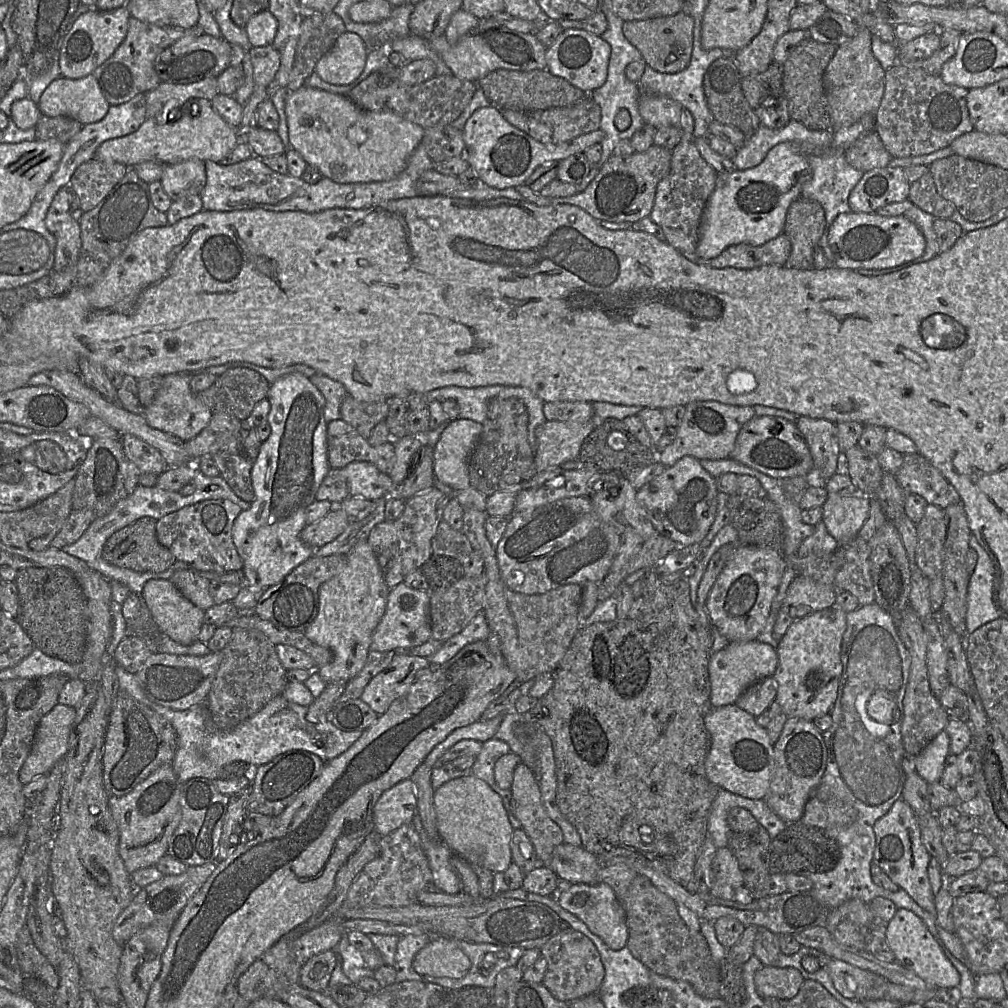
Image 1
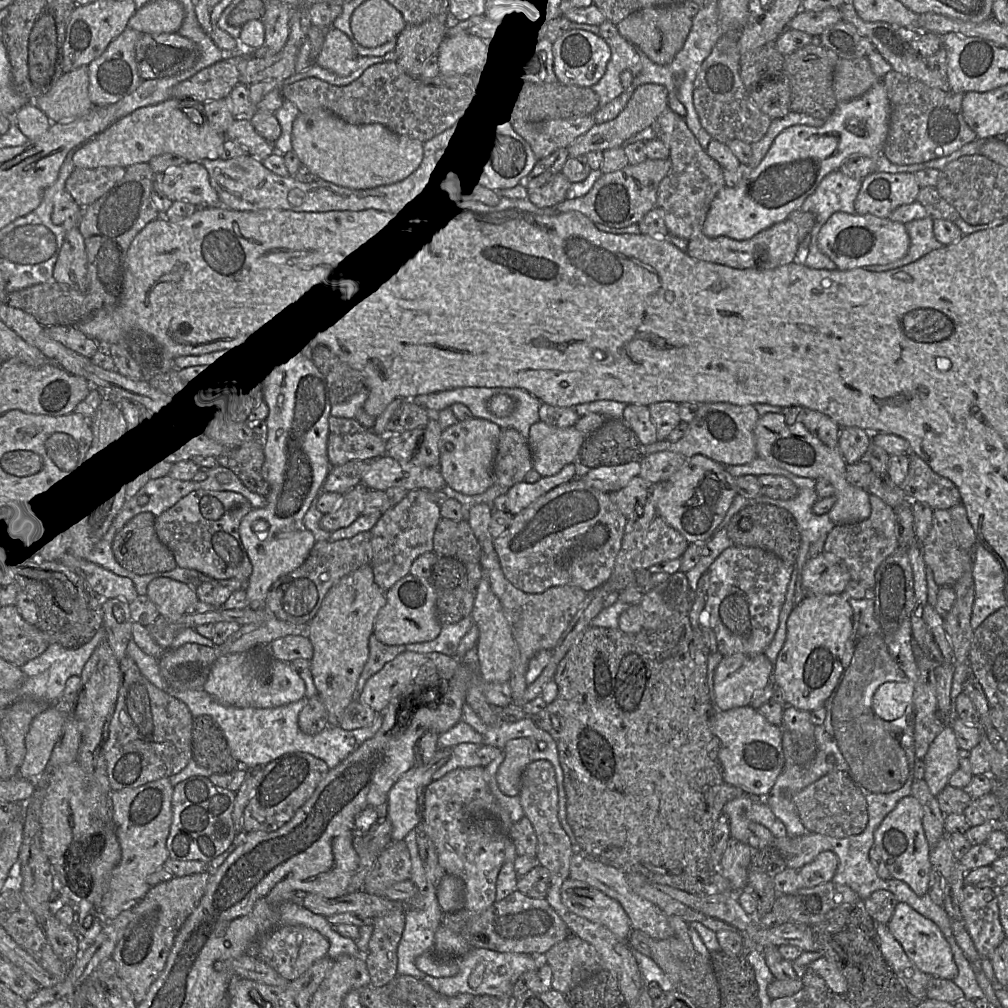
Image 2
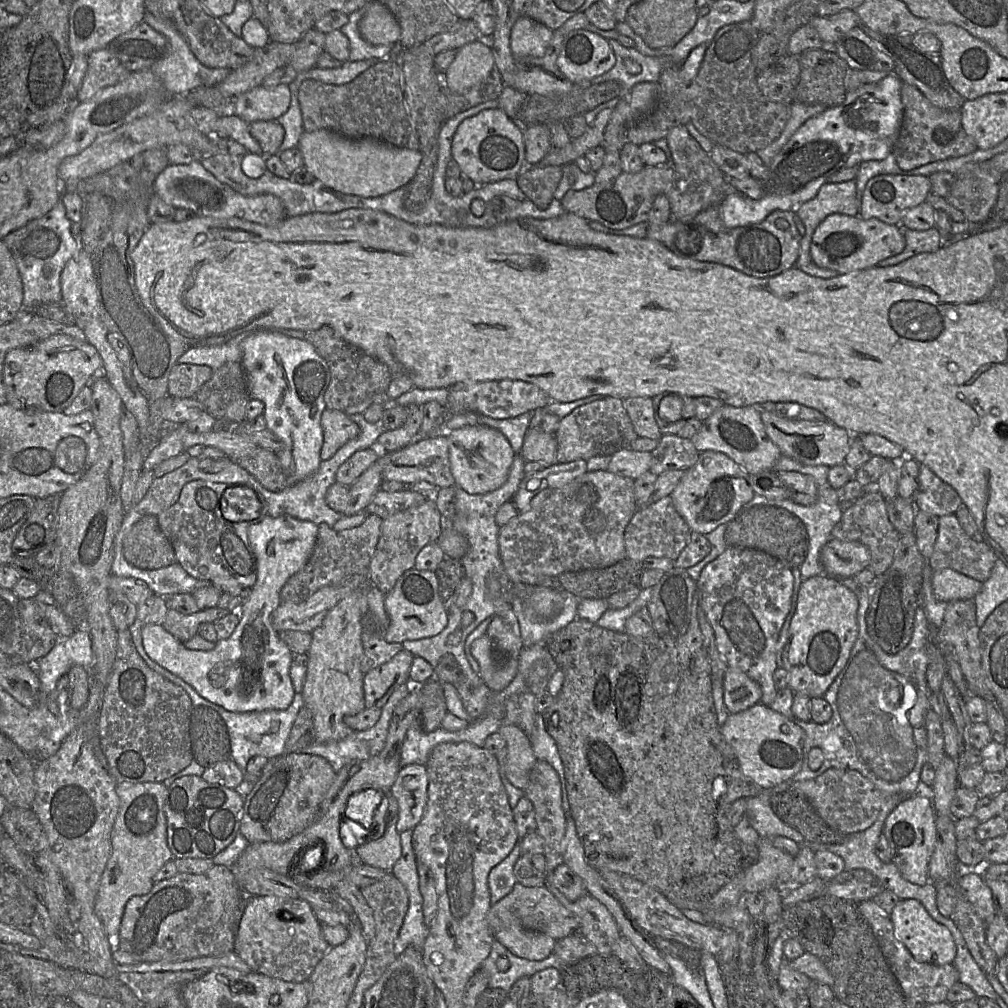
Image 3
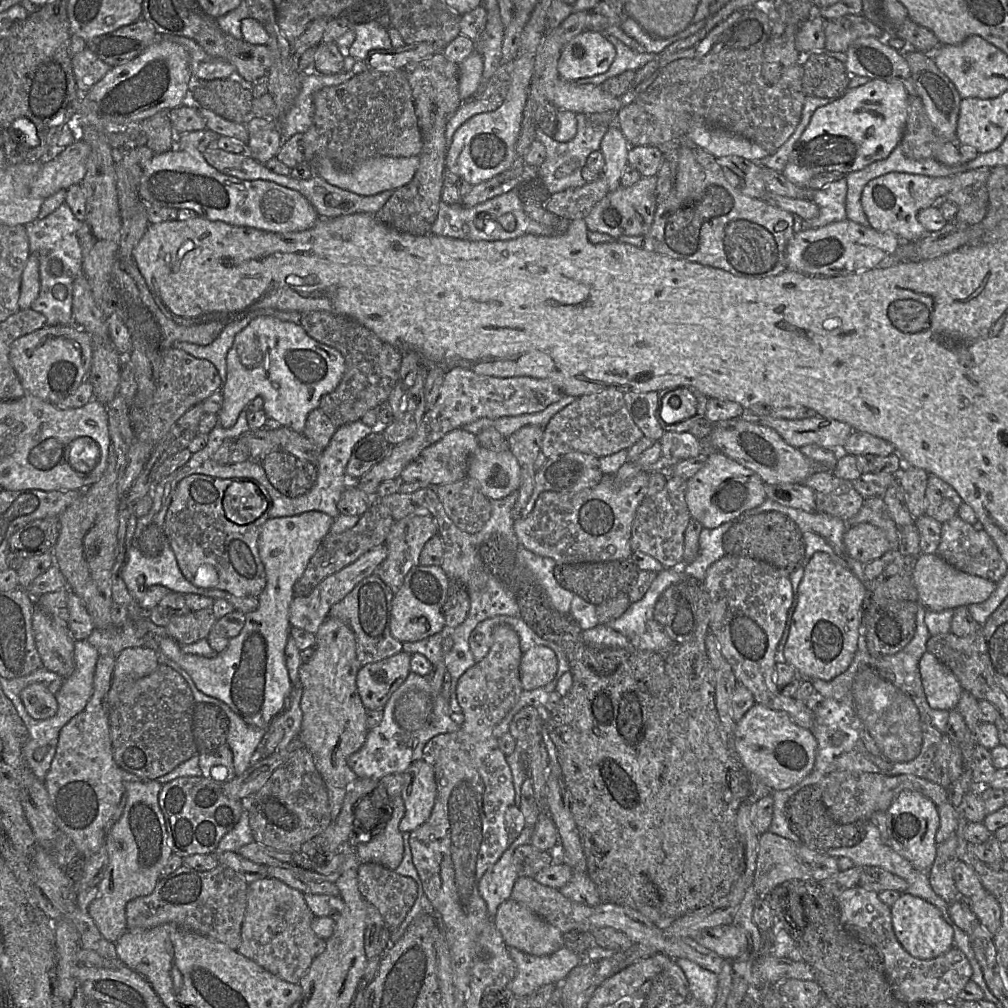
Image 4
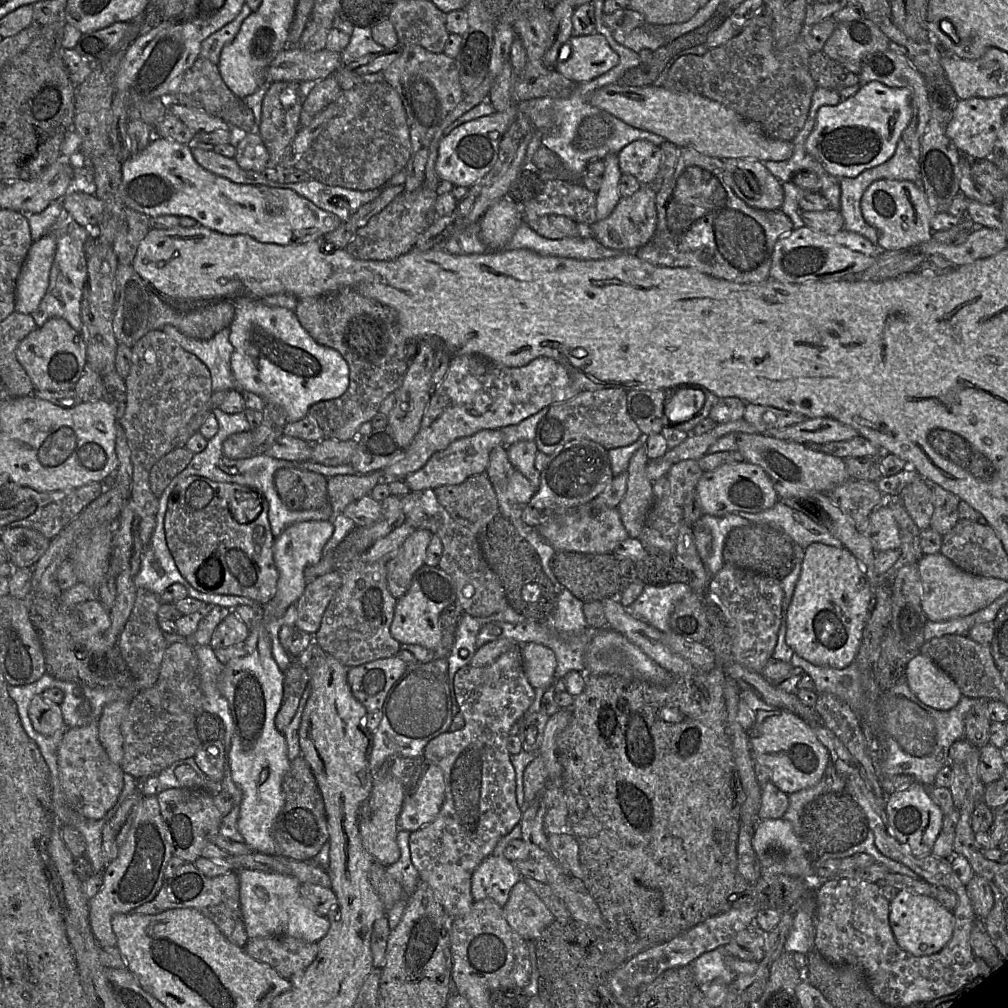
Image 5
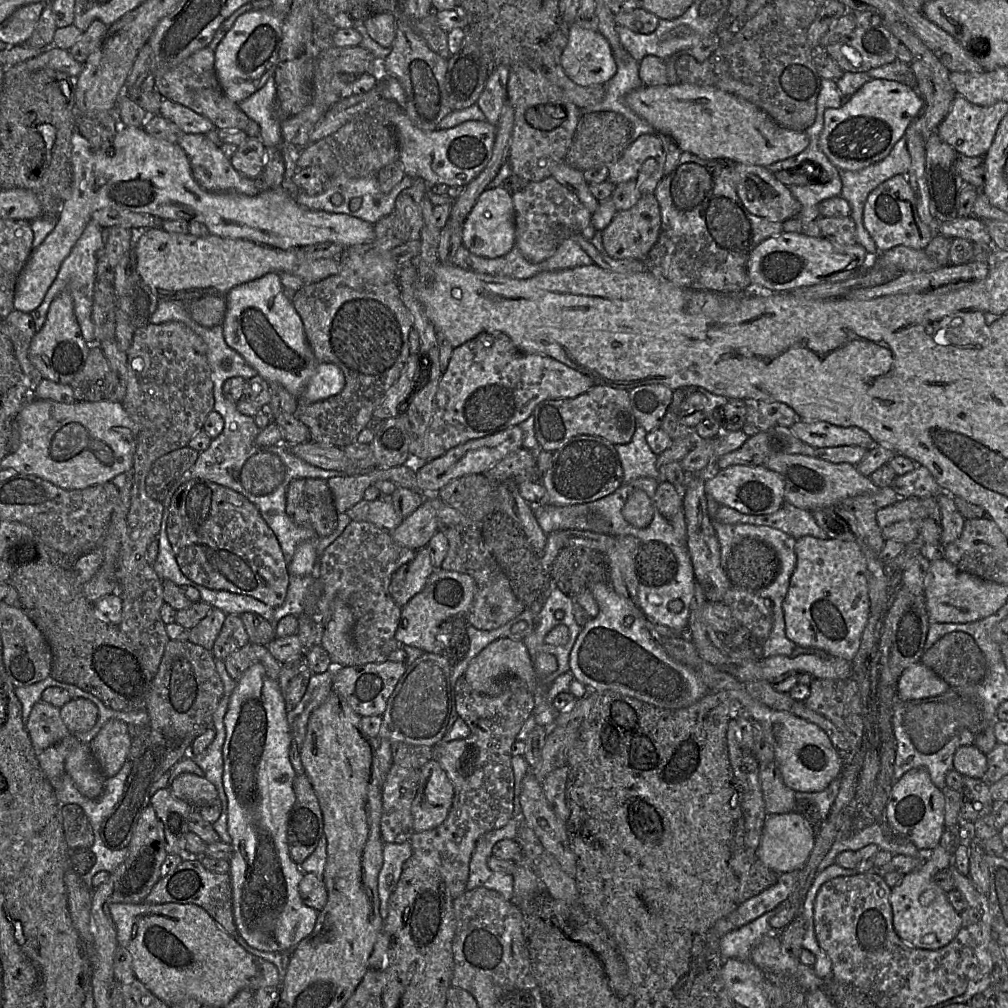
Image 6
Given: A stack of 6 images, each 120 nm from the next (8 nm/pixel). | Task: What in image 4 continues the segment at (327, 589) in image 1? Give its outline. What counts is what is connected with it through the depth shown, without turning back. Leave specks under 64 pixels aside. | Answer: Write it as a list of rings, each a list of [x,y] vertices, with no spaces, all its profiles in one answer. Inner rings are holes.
[[[327,617],[315,633],[315,639],[315,652],[312,658],[299,667],[302,688],[300,708],[303,717],[298,737],[303,747],[310,752],[314,765],[324,780],[328,792],[331,820],[334,820],[341,810],[347,790],[358,778],[348,766],[348,758],[365,743],[368,733],[367,709],[362,703],[356,685],[356,675],[361,665],[357,660],[356,641],[352,629],[339,619]]]

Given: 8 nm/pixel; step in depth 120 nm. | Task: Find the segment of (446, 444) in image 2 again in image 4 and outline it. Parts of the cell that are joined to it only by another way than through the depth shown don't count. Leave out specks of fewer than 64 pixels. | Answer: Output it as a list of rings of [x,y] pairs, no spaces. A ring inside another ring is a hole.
[[[479,446],[470,458],[468,477],[478,481],[486,497],[498,500],[519,489],[521,468],[510,449],[496,452]]]

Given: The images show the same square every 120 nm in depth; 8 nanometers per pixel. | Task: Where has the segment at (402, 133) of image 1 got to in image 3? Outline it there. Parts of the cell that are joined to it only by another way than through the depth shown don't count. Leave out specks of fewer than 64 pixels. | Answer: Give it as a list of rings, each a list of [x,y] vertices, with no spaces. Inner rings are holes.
[[[327,129],[315,132],[304,131],[297,147],[302,153],[304,167],[316,180],[332,190],[364,198],[379,197],[407,185],[415,176],[422,160],[419,150],[398,148],[369,137],[351,139]]]

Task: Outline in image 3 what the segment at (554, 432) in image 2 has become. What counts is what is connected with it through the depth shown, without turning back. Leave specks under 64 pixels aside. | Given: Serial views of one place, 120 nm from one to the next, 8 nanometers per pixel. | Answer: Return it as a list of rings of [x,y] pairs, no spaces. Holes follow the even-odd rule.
[[[528,428],[521,455],[525,462],[541,462],[544,467],[558,463],[557,440],[554,433],[545,433]]]

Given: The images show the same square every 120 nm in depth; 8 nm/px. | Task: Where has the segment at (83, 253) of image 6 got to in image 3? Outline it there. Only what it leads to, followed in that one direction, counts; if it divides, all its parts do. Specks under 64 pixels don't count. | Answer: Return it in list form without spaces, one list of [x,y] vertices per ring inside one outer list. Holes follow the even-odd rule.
[[[59,179],[60,200],[44,216],[29,221],[10,232],[2,240],[9,248],[22,281],[22,311],[32,311],[42,303],[62,303],[60,276],[67,261],[78,251],[79,239],[72,234],[72,222],[66,216],[61,202],[66,192],[65,184]]]

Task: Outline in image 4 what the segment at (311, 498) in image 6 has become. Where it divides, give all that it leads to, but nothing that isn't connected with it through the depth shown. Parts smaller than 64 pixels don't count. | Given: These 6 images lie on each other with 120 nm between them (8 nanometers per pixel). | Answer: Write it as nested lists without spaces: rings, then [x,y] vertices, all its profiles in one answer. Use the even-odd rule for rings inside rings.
[[[274,451],[260,461],[272,486],[289,498],[307,493],[315,484],[315,463],[299,459],[284,451]]]

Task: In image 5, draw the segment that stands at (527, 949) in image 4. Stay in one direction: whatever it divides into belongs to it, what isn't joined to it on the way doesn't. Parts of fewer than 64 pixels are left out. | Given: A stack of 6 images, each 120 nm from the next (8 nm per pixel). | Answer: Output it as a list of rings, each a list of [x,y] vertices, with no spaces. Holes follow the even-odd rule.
[[[523,879],[511,889],[503,912],[510,927],[527,941],[537,939],[555,921],[546,905]]]

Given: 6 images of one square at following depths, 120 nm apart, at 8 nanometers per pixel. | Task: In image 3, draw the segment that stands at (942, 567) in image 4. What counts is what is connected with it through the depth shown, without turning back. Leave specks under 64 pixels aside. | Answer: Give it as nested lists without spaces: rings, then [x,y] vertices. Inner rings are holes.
[[[950,568],[933,571],[932,589],[935,597],[949,603],[973,599],[983,583]]]

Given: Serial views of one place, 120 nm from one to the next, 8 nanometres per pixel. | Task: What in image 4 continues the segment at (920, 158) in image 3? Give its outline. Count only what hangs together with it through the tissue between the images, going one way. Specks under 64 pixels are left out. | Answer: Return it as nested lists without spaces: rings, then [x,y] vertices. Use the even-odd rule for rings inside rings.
[[[918,95],[908,98],[908,117],[899,145],[904,155],[910,159],[934,159],[948,166],[968,163],[979,154],[974,148],[963,145],[957,138],[947,140],[938,134]]]

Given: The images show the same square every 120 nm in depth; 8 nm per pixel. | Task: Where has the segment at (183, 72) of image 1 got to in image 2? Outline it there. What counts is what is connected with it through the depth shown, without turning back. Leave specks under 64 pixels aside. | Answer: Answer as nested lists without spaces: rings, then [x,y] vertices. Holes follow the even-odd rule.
[[[143,33],[135,54],[143,80],[179,75],[192,68],[201,56],[198,45],[179,33]]]

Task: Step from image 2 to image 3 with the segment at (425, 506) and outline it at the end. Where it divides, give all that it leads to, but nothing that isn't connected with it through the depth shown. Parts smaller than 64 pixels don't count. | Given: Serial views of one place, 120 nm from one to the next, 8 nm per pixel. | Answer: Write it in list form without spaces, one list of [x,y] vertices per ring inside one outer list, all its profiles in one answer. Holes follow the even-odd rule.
[[[430,496],[416,506],[384,518],[376,549],[368,567],[369,582],[383,593],[388,593],[398,578],[405,571],[414,567],[416,556],[420,550],[424,546],[436,542],[440,534],[441,514],[434,503],[433,497]]]

